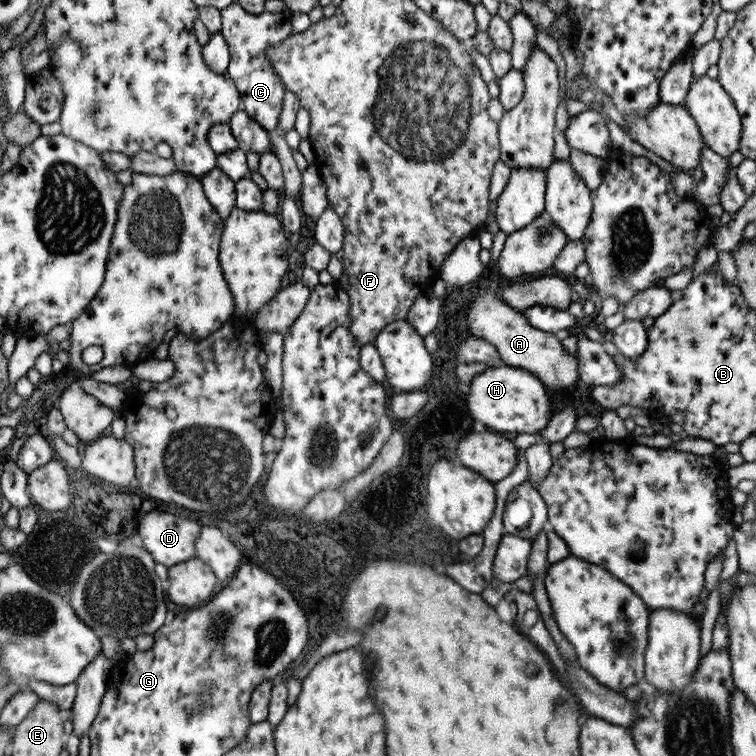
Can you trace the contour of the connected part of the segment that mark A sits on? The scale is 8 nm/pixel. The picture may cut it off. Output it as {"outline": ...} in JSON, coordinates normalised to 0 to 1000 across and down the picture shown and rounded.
{"outline":[[[644,385],[626,393],[616,410],[616,427],[626,446],[647,451],[660,467],[663,481],[690,487],[709,497],[721,512],[749,513],[765,505],[762,466],[751,467],[729,440],[705,434],[689,411],[683,411]]]}

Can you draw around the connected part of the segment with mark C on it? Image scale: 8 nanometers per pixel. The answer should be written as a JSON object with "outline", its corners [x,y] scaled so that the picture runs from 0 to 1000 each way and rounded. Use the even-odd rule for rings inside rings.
{"outline":[[[307,3],[291,15],[291,45],[302,62],[303,82],[299,95],[317,127],[319,143],[352,173],[361,173],[368,165],[368,153],[376,128],[374,110],[364,99],[361,89],[351,75],[351,66],[372,53],[382,50],[386,41],[378,13],[345,16],[333,20],[324,16],[315,3]]]}

